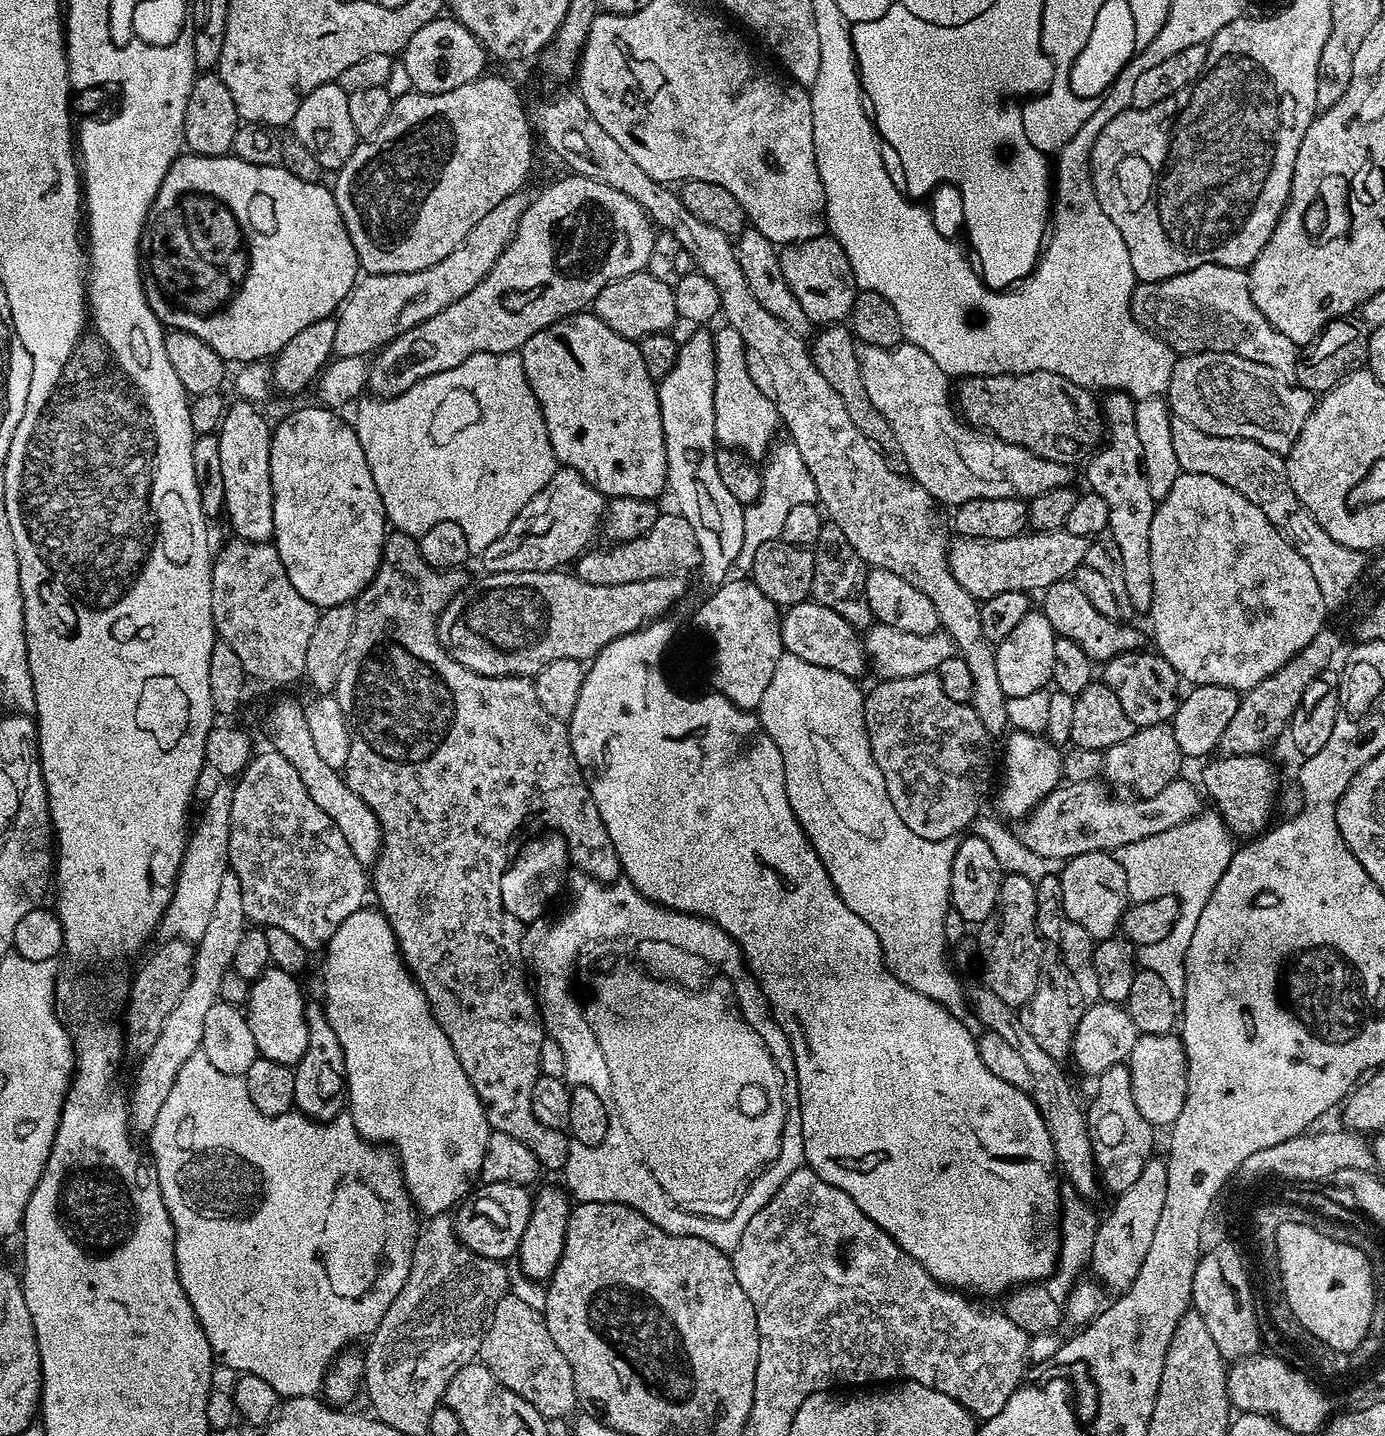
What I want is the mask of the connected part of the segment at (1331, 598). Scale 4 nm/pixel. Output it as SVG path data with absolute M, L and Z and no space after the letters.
M1173 419L1170 439L1174 441L1174 455L1178 457L1181 472L1194 474L1210 474L1210 478L1218 478L1218 482L1226 482L1242 498L1250 498L1250 502L1270 518L1270 522L1294 546L1302 558L1310 566L1318 589L1322 590L1322 598L1329 609L1336 610L1348 600L1348 591L1356 584L1356 579L1364 572L1365 553L1358 549L1348 549L1330 538L1312 515L1298 502L1294 490L1288 481L1288 465L1285 457L1274 450L1266 450L1253 440L1246 438L1222 438L1214 434L1206 434L1198 430L1198 426L1190 426L1190 422Z

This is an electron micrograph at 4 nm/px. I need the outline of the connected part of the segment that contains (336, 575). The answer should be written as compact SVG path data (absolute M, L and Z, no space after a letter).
M323 406L316 408L300 408L292 412L280 425L272 428L272 445L270 446L270 482L274 490L274 534L272 540L278 550L278 558L282 558L282 566L286 566L286 574L290 583L306 602L310 602L318 610L351 604L360 596L368 583L376 576L382 558L384 538L390 531L390 525L384 515L382 494L378 494L378 486L374 486L374 474L370 474L370 466L366 462L366 454L362 454L362 442L358 442L358 434L351 423L343 420L339 411Z

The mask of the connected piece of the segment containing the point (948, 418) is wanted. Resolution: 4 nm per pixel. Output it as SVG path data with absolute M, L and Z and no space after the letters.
M905 342L896 348L879 348L866 344L859 353L862 382L866 386L866 394L870 394L870 402L874 402L882 418L890 422L890 430L894 430L894 438L898 438L898 446L902 446L912 479L918 481L941 505L965 504L974 498L1014 498L1028 502L1038 494L1067 488L1073 483L1073 469L1069 465L1050 462L1022 446L999 440L991 432L973 428L961 419L954 411L948 373L942 371L938 362L934 362L934 358L930 358L930 354L918 345Z

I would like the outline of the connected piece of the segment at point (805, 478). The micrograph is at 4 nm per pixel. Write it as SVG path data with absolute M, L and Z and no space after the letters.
M791 442L785 443L784 452L788 455L788 476L765 475L759 498L745 507L742 550L738 550L735 566L737 573L751 573L754 566L754 553L758 551L758 546L762 546L762 542L781 539L780 531L792 506L817 503L814 478L810 478L810 470L806 470L806 462L802 462L802 454L798 454L798 450Z

